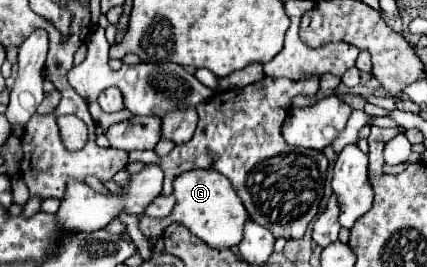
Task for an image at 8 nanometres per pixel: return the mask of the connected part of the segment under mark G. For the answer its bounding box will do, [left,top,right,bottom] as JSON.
[139,170,249,248]

